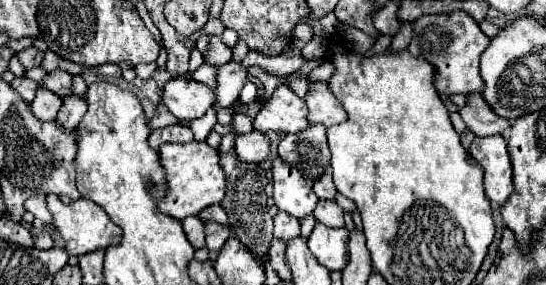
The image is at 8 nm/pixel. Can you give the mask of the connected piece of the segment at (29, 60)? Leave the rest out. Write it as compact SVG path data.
M29 47L29 49L19 51L19 53L17 53L17 57L19 57L19 61L21 61L21 65L23 65L25 69L31 69L31 67L41 65L43 53L41 53L39 49L35 49L35 47Z

